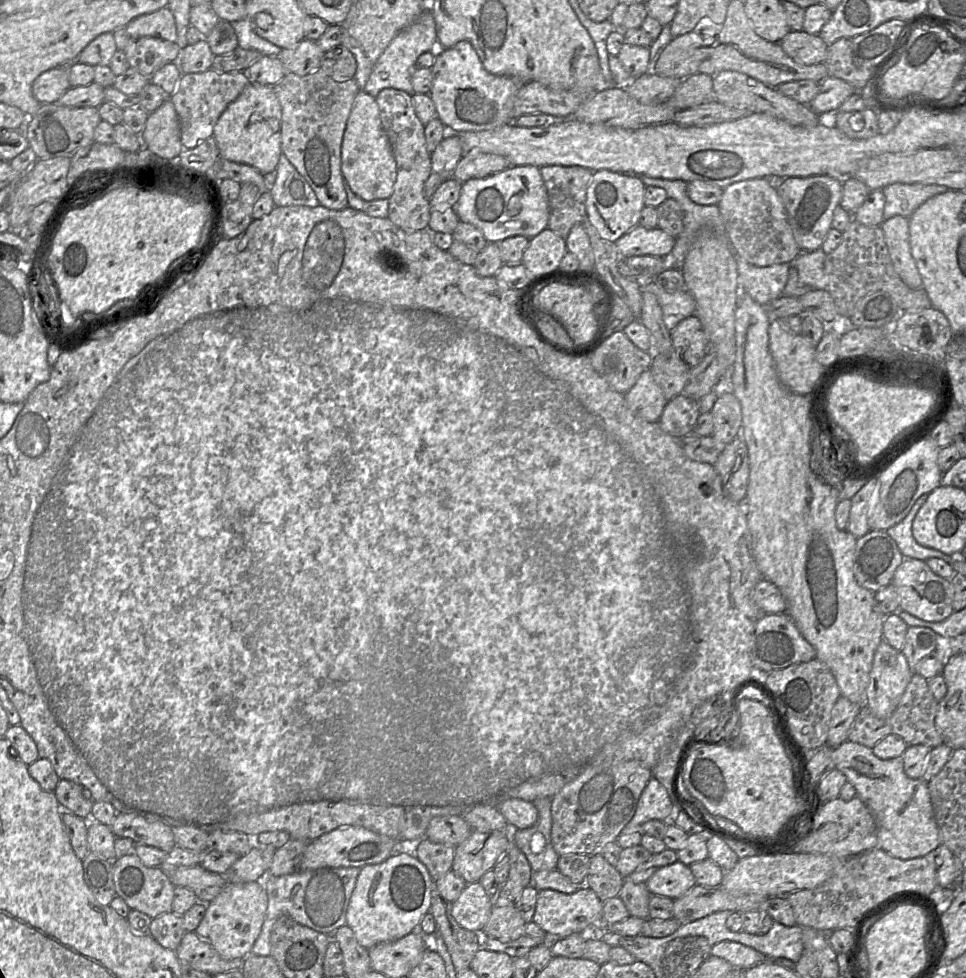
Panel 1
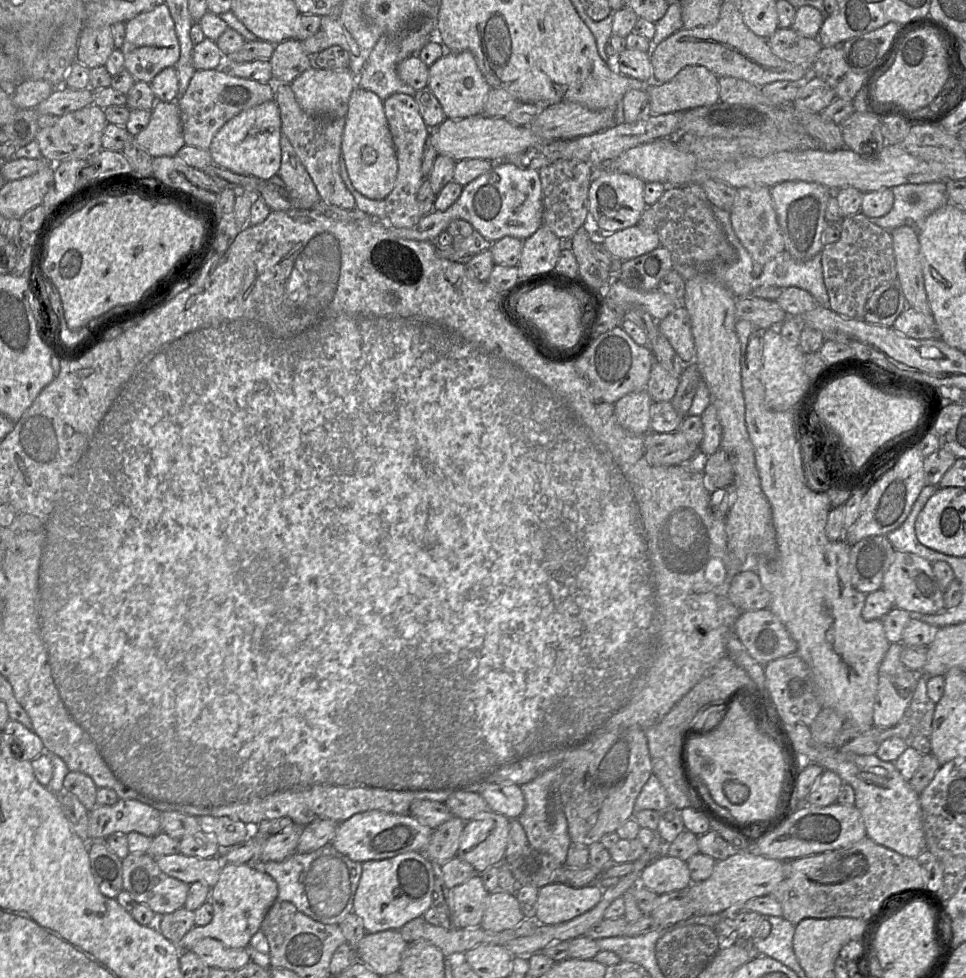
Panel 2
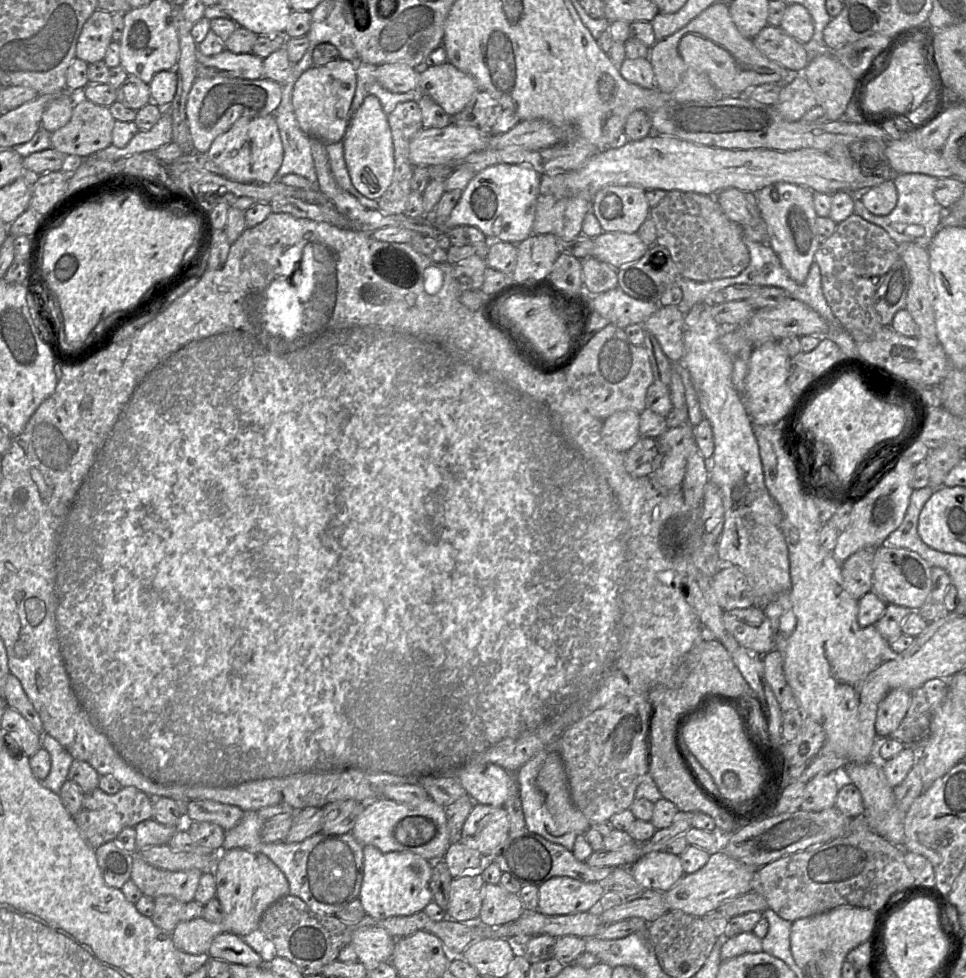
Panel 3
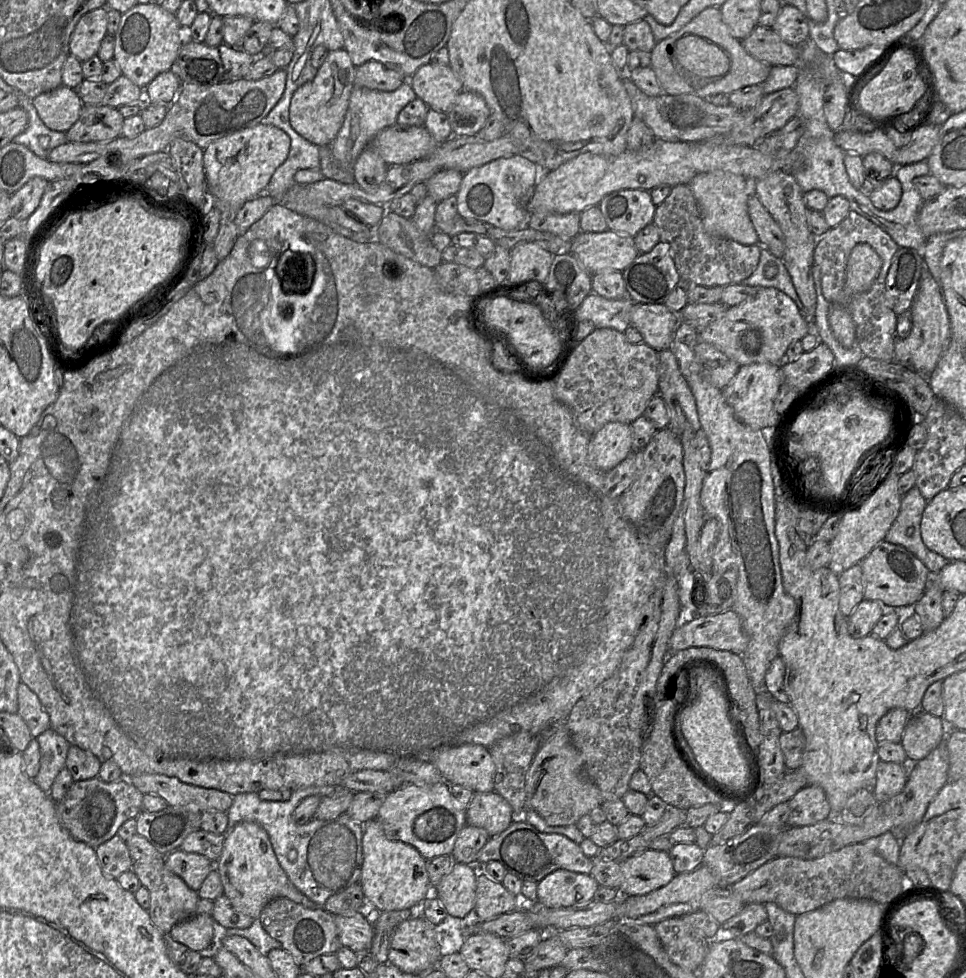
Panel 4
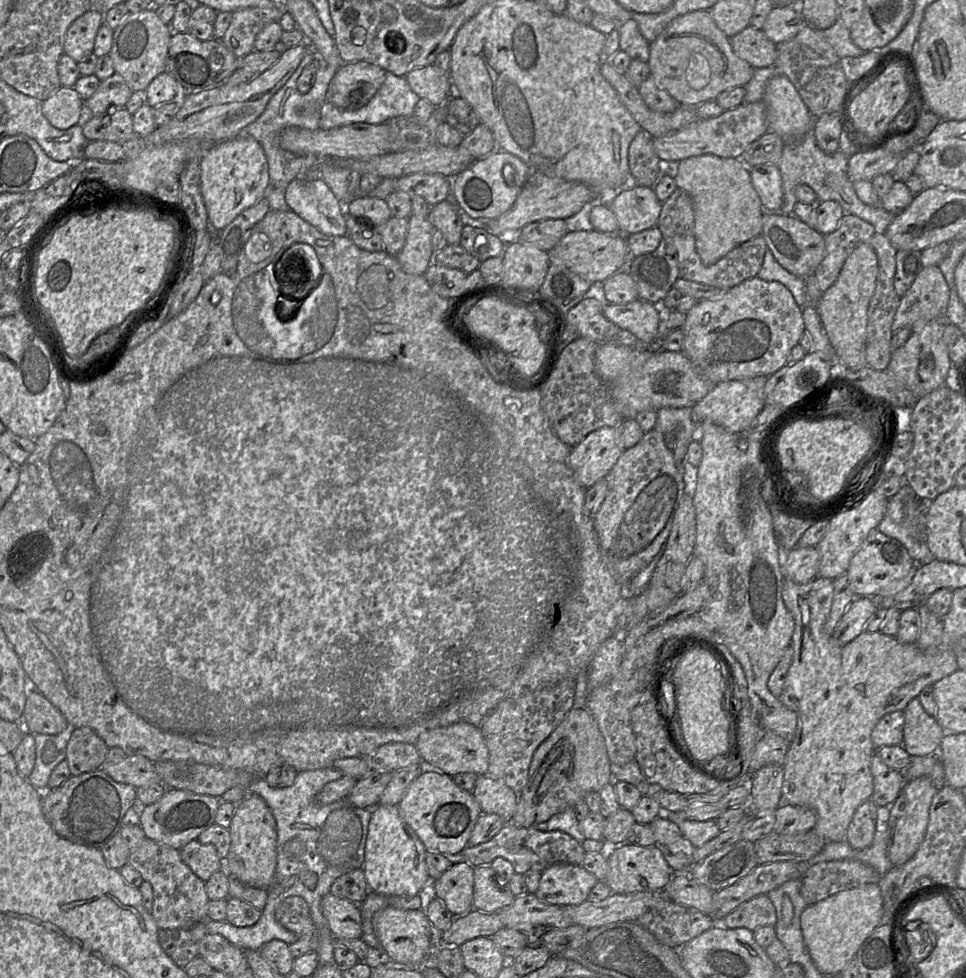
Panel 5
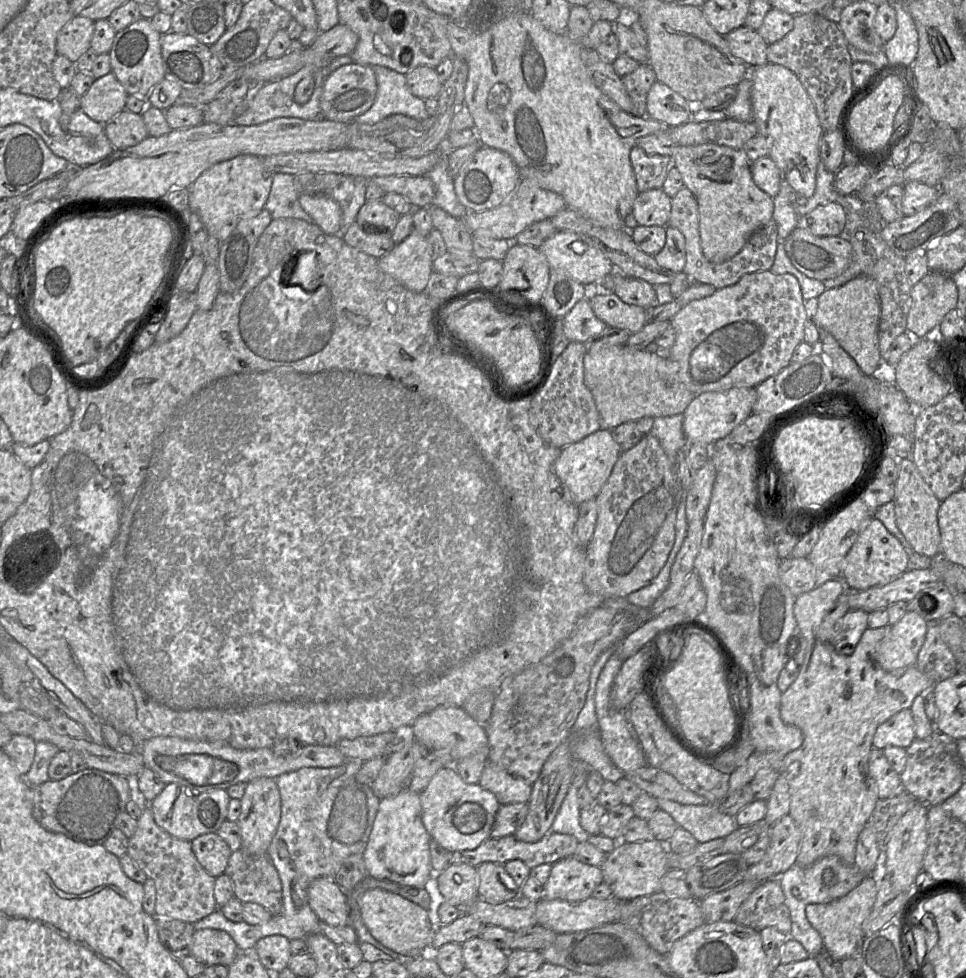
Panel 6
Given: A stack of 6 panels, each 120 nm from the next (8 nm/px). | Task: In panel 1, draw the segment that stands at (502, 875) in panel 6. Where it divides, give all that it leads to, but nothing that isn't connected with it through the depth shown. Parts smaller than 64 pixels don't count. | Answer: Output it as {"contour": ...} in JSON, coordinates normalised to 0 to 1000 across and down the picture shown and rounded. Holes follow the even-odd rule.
{"contour":[[[511,923],[507,938],[498,956],[504,956],[519,963],[529,963],[543,956],[545,944],[533,924],[516,926]]]}

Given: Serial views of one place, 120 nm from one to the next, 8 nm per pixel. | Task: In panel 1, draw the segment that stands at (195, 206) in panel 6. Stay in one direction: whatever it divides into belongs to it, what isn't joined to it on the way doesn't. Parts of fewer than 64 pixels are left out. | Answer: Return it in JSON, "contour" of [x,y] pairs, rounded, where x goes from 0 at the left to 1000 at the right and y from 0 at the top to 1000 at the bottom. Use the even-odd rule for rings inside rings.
{"contour":[[[259,84],[227,120],[220,135],[228,161],[256,168],[271,178],[287,172],[291,157],[292,110],[283,88]]]}

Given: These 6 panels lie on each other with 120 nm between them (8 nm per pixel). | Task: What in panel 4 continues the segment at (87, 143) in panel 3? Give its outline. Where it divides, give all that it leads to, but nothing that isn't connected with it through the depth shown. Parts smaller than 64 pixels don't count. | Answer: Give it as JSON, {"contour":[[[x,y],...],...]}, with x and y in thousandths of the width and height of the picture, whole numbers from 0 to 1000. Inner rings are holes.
{"contour":[[[86,107],[77,128],[67,135],[70,145],[113,144],[126,139],[128,120],[111,107]]]}

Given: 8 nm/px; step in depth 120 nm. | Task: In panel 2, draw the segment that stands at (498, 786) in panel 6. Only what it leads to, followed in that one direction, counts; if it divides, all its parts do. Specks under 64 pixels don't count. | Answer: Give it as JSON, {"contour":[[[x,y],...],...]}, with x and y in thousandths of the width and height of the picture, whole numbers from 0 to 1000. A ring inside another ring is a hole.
{"contour":[[[505,829],[481,840],[473,876],[484,881],[493,894],[498,894],[523,879],[528,837]]]}

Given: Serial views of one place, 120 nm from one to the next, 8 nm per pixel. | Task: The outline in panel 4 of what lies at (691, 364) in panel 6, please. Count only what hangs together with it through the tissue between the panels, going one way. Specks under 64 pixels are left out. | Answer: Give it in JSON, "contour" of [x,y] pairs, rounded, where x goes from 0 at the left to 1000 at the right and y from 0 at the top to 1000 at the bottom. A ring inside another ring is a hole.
{"contour":[[[789,293],[778,305],[754,314],[745,325],[729,334],[724,342],[724,351],[738,353],[766,374],[781,371],[807,373],[817,353],[829,349],[839,338],[835,325],[816,302],[801,293]]]}

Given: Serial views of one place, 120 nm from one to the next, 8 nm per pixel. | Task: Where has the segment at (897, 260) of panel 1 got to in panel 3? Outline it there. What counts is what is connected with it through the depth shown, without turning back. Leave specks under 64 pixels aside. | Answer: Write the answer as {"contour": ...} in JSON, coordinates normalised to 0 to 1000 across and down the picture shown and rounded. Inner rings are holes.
{"contour":[[[935,247],[930,251],[930,261],[942,280],[937,315],[950,333],[949,347],[970,353],[972,348],[966,316],[966,284],[960,255],[943,247]]]}

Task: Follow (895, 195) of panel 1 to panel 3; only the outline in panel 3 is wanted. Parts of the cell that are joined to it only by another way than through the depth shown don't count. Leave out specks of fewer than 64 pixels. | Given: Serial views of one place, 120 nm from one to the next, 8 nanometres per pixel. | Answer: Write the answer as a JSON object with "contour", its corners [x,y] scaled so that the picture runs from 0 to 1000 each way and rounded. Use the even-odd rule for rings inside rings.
{"contour":[[[939,177],[929,178],[924,185],[929,193],[930,202],[929,209],[921,219],[918,221],[908,221],[901,218],[892,208],[888,196],[879,196],[884,204],[884,219],[914,233],[930,251],[935,247],[943,247],[960,254],[979,217],[967,201],[971,182],[958,178]]]}

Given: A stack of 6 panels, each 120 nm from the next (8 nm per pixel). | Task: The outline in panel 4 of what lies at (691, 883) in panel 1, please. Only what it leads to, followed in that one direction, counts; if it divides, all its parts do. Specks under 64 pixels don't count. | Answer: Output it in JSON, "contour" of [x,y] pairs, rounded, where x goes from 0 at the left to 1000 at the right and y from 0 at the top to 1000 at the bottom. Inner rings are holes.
{"contour":[[[669,868],[642,881],[642,917],[668,915],[690,905],[700,891],[693,870]]]}

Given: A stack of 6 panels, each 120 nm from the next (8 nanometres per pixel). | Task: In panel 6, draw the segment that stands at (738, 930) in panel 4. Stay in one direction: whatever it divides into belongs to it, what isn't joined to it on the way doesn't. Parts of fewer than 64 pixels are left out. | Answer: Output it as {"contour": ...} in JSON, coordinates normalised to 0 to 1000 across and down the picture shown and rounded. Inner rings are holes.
{"contour":[[[805,899],[788,903],[768,923],[759,942],[784,952],[800,948],[817,957],[818,931]]]}

